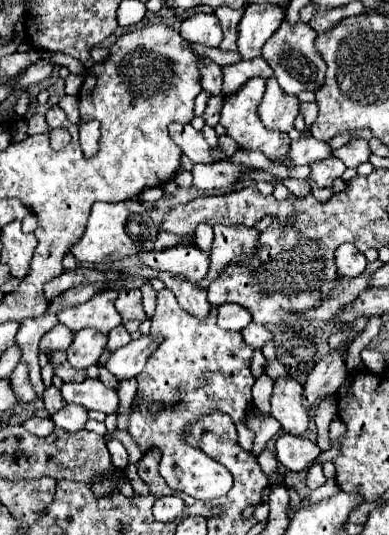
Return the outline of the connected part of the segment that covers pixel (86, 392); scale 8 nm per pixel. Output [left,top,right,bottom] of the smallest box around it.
[61,379,119,413]

